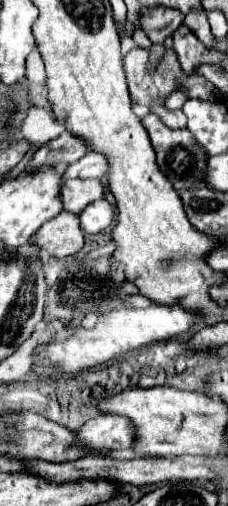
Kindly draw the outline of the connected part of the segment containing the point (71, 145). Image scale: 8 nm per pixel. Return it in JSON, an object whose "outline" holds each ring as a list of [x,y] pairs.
{"outline":[[[64,131],[56,139],[38,147],[38,151],[34,153],[32,167],[60,165],[60,163],[70,165],[70,163],[78,161],[80,157],[84,157],[86,151],[90,151],[90,147],[84,145],[84,141],[80,137],[74,137],[70,131]]]}

